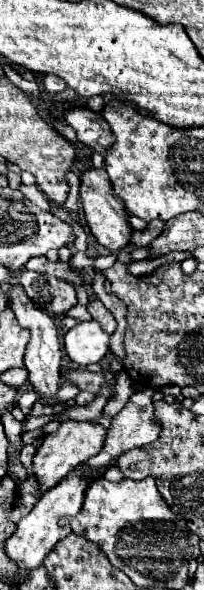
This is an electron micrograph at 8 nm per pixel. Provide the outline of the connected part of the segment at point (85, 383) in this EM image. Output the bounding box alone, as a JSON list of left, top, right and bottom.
[61,368,105,394]

